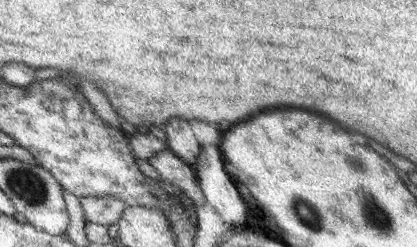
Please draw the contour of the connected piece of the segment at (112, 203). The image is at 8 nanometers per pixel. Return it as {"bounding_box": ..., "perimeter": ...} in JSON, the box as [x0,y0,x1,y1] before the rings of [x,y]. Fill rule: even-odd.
{"bounding_box":[79,196,126,227],"perimeter":[[[111,196],[81,197],[79,203],[86,223],[96,223],[106,227],[117,223],[122,209],[126,206],[119,198]]]}

